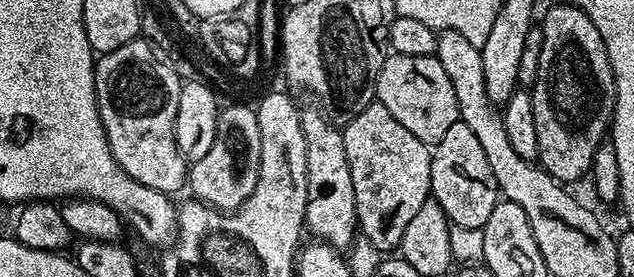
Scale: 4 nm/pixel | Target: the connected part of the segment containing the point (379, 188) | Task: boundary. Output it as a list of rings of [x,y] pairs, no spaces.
[[[379,103],[365,107],[342,129],[346,163],[354,179],[356,224],[363,240],[381,251],[399,250],[400,240],[410,219],[430,199],[432,154],[414,135]]]

